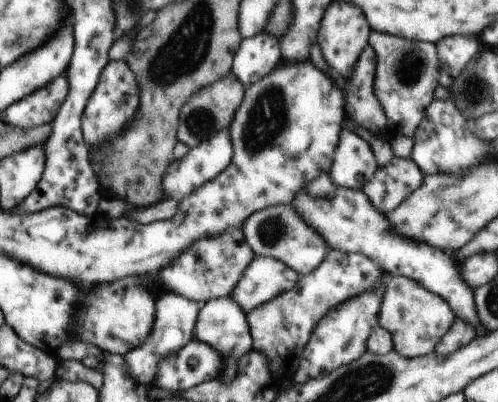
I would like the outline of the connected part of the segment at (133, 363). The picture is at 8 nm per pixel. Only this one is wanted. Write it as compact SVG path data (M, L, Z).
M162 292L156 297L155 324L151 334L146 338L146 342L140 347L132 349L123 355L124 364L127 366L126 372L141 385L153 384L159 364L173 352L184 348L194 338L195 326L199 318L201 304L190 300L188 297L177 295L176 293Z

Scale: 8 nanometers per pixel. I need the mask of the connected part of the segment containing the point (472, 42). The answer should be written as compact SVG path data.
M448 36L440 40L436 46L438 46L439 84L448 89L480 50L480 46L474 36Z

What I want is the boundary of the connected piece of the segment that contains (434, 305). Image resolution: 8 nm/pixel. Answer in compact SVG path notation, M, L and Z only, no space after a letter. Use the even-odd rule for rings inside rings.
M392 276L388 282L388 292L380 305L379 325L384 327L393 338L394 350L402 356L414 358L424 356L434 350L442 336L451 328L456 318L447 300L426 290L406 276Z

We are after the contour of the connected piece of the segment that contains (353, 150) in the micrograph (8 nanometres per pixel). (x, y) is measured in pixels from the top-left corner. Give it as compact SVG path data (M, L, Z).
M342 126L329 175L338 186L360 190L379 166L368 141L344 128L346 126Z

